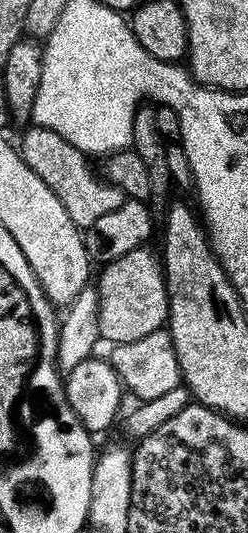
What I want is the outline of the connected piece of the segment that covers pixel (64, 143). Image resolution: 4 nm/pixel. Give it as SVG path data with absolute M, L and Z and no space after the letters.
M32 124L22 131L23 138L17 141L19 154L33 171L37 171L37 175L41 175L41 179L45 179L49 191L53 191L53 195L61 199L61 207L69 211L69 219L73 219L73 223L79 226L80 230L85 231L90 225L97 223L101 215L109 215L109 211L119 204L119 190L104 180L96 170L95 174L87 166L88 154L75 149L73 143L57 135L57 131L49 131L49 127Z

